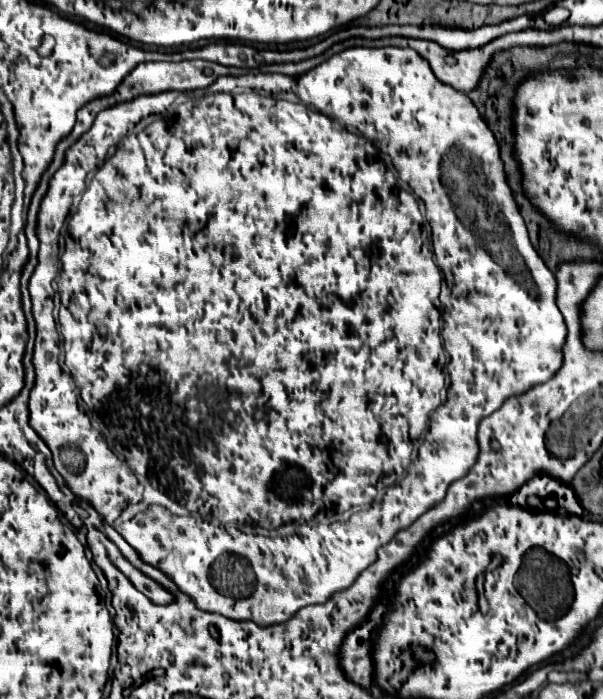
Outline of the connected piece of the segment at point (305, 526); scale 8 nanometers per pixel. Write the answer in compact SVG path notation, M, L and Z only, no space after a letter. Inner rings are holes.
M348 48L348 50L344 50L344 52L340 52L340 54L336 54L336 56L332 56L332 58L330 58L330 60L326 60L326 62L322 62L322 64L320 64L320 66L316 66L316 68L314 68L314 70L310 70L310 72L306 72L306 74L302 74L302 76L298 76L298 78L290 78L290 76L282 76L282 74L258 74L258 76L254 76L254 74L246 74L246 76L240 76L240 78L234 78L234 90L244 90L244 92L222 92L222 90L218 90L218 92L208 92L208 90L196 90L196 92L166 92L166 96L162 96L162 94L152 94L152 96L140 96L140 98L136 98L136 100L132 100L132 102L122 102L122 104L116 104L116 106L112 106L112 108L106 108L106 110L102 110L102 112L98 112L98 116L96 116L96 120L94 120L94 124L92 124L92 128L90 128L90 130L88 130L88 132L86 132L86 134L82 134L82 136L80 136L80 138L78 138L78 140L76 140L76 142L74 142L74 144L72 144L72 148L70 148L70 150L68 150L68 152L66 152L66 155L65 155L65 160L64 160L64 163L63 163L63 165L62 165L62 166L61 166L61 168L60 168L60 169L59 169L59 170L58 170L58 171L57 171L57 172L56 172L56 173L55 173L55 174L54 174L54 175L53 175L53 177L52 177L52 179L51 179L51 180L50 180L50 182L49 182L49 186L50 186L50 187L49 187L49 189L48 189L48 191L47 191L47 193L46 193L46 195L45 195L45 196L44 196L44 198L43 198L43 200L42 200L42 202L41 202L41 205L40 205L40 210L39 210L39 213L38 213L38 216L37 216L37 226L36 226L36 235L37 235L37 237L38 237L38 240L39 240L39 252L38 252L38 264L37 264L37 266L36 266L36 268L35 268L35 270L34 270L34 273L33 273L33 274L32 274L32 276L31 276L31 278L30 278L30 280L29 280L29 284L28 284L28 290L29 290L29 294L30 294L30 297L31 297L31 302L32 302L32 314L33 314L33 317L34 317L34 320L35 320L35 323L36 323L36 338L35 338L35 345L34 345L34 353L33 353L33 359L32 359L32 363L33 363L33 366L34 366L34 370L36 370L36 382L34 382L34 388L32 388L32 390L30 390L30 402L28 402L28 410L30 410L30 426L32 426L32 428L34 428L34 430L36 430L36 434L38 434L38 436L40 436L40 438L42 438L42 440L44 440L44 442L46 442L46 446L48 446L48 448L50 448L50 452L52 452L52 460L54 460L54 466L56 466L56 470L58 470L58 472L60 472L60 474L62 474L62 478L64 478L64 480L66 480L66 484L68 484L68 488L70 488L70 490L72 490L72 494L74 494L74 496L76 496L76 498L80 498L80 500L86 500L86 502L90 502L90 504L92 504L92 506L94 506L94 510L96 510L96 512L98 512L98 514L100 514L100 516L102 516L102 518L104 518L104 522L106 522L106 524L110 524L110 526L112 526L112 528L114 528L114 530L116 530L116 532L118 532L118 534L120 534L120 536L122 536L122 538L124 538L124 540L126 540L126 542L128 542L128 544L130 544L130 546L132 546L132 548L134 548L134 550L136 550L136 552L138 552L138 554L140 554L140 558L142 558L142 560L144 560L144 562L146 562L146 564L150 564L150 566L154 566L154 568L158 568L158 570L160 570L160 572L164 572L164 574L166 574L166 576L168 576L168 578L170 578L170 580L172 580L172 582L174 582L174 584L176 584L176 586L178 586L178 590L180 590L180 592L184 592L184 594L188 594L188 596L190 596L190 598L192 598L192 600L194 600L194 604L196 604L196 608L200 608L200 610L204 610L204 612L214 612L214 614L222 614L222 616L226 616L226 618L230 618L230 620L252 620L252 622L256 622L256 624L258 624L258 626L270 626L270 624L278 624L278 622L286 622L286 620L288 620L288 618L292 618L292 616L294 616L294 614L296 614L296 612L298 612L298 610L300 610L300 608L304 608L304 606L310 606L310 604L324 604L324 602L326 602L326 600L328 600L328 598L330 598L330 596L332 596L332 594L334 594L334 592L340 592L340 590L344 590L344 588L348 588L348 586L350 586L350 584L352 584L352 582L354 582L354 580L356 580L356 578L358 578L358 574L360 574L360 572L362 572L362 570L364 570L364 568L368 568L368 564L372 564L372 562L374 562L374 560L376 560L376 550L378 550L378 548L380 548L380 546L382 546L382 544L386 544L386 542L388 542L388 540L390 540L390 538L392 538L392 536L394 536L394 534L396 534L396 532L398 532L398 530L402 530L402 528L408 528L408 526L410 526L410 524L412 524L412 522L414 522L414 520L416 520L416 518L418 518L418 516L420 516L420 514L424 514L424 512L426 512L426 510L428 510L428 508L432 508L432 506L434 506L434 504L438 504L438 502L440 502L440 500L442 500L442 498L444 498L444 496L446 496L446 490L448 490L448 486L450 486L450 484L452 484L452 482L454 482L454 480L458 480L458 478L462 478L462 476L466 476L466 474L468 474L468 470L470 470L470 468L472 468L472 466L474 466L474 462L476 462L476 456L478 456L478 442L476 442L476 430L478 430L478 424L480 424L480 420L482 420L482 418L484 418L484 416L488 416L488 414L492 414L492 412L494 412L494 410L498 410L498 408L500 408L500 406L502 406L502 402L504 402L504 400L506 400L506 398L510 398L510 396L512 396L512 394L522 394L522 392L526 392L526 390L528 390L528 388L532 388L532 386L536 386L536 384L540 384L540 382L548 382L548 380L550 380L550 378L554 378L554 376L556 376L556 372L558 372L558 370L560 370L560 366L562 366L562 360L564 360L564 354L562 354L562 348L564 348L564 344L566 344L566 336L568 336L568 330L566 330L566 324L564 324L564 318L562 318L562 316L560 316L560 310L558 310L558 306L556 306L556 288L558 288L558 286L556 286L556 278L554 278L554 274L552 274L552 272L550 272L550 270L548 270L548 268L546 268L546 264L544 264L544 262L542 262L542 258L540 258L540 256L538 256L538 254L536 254L536 250L534 250L534 248L532 248L532 244L530 244L530 240L528 240L528 232L526 232L526 224L524 224L524 220L522 220L522 216L520 216L520 212L518 212L518 206L516 206L516 202L514 202L514 198L512 198L512 192L510 192L510 188L508 188L508 184L506 184L506 178L504 178L504 170L502 170L502 160L500 160L500 156L498 156L498 142L496 142L496 138L494 138L494 134L492 134L492 132L490 132L490 128L488 128L488 126L486 126L486 122L484 122L484 120L482 120L482 118L480 118L480 114L478 114L478 110L476 110L476 106L474 106L474 104L472 104L472 102L470 102L470 100L468 100L468 96L466 96L466 94L464 94L464 92L458 92L458 90L454 90L454 88L450 88L450 86L448 86L448 84L444 84L444 82L440 82L440 80L438 80L438 78L436 78L436 76L434 76L434 74L432 74L432 70L430 70L430 66L428 66L428 62L426 62L426 60L422 60L422 58L420 58L420 56L418 56L418 54L416 54L416 52L414 52L414 50L410 50L410 48ZM282 92L294 92L294 94L296 94L296 96L298 96L298 98L300 98L300 100L304 100L304 102L290 102L290 100L284 100L284 98L276 98L276 96L280 96L280 94L282 94ZM396 172L400 172L400 176L398 176L398 178L400 178L400 180L404 180L404 182L406 182L406 184L408 184L408 186L410 186L410 188L412 188L412 192L414 192L414 196L416 196L416 198L420 198L420 200L424 200L424 208L426 208L426 216L428 216L428 224L430 224L430 226L432 226L432 246L433 246L433 252L434 252L434 257L435 257L435 262L438 262L438 266L436 266L436 264L434 264L434 260L432 260L432 250L430 250L430 238L428 238L428 234L426 234L426 230L424 230L424 218L422 218L422 214L420 214L420 208L418 208L418 202L416 202L416 198L414 198L414 196L412 196L412 194L410 194L410 192L408 192L408 190L406 190L406 188L402 188L402 186L400 186L400 184L398 184L398 178L396 178ZM81 194L82 194L82 198L80 198L80 202L78 202L78 208L76 208L76 212L74 212L74 214L72 214L72 216L70 216L70 220L68 220L68 228L66 228L66 234L64 234L64 252L62 252L62 256L59 256L59 250L58 250L58 239L59 239L59 237L60 237L60 231L61 231L61 228L62 228L62 227L63 227L63 224L64 224L64 221L65 221L65 220L66 220L66 218L67 218L67 216L68 216L68 215L69 215L69 213L70 213L70 206L71 206L71 203L72 203L72 200L73 200L73 199L74 199L74 198L76 198L76 197L78 197L78 196L79 196L79 195L81 195ZM476 200L480 200L480 204L484 204L484 208L496 208L496 212L498 212L498 232L492 232L492 234L498 234L498 244L496 244L496 242L494 242L494 240L492 240L492 242L490 242L490 244L488 244L488 238L486 238L486 232L472 232L472 230L468 230L468 228L466 228L466 218L464 218L464 208L472 208L472 204L476 204ZM53 280L54 280L54 282L56 282L56 290L58 290L58 294L60 294L60 328L62 328L62 336L64 336L64 352L66 352L66 366L68 366L68 368L70 368L70 376L72 376L72 378L70 378L70 376L68 376L68 374L64 374L64 372L62 372L62 368L60 368L60 364L58 364L58 344L59 344L59 334L58 334L58 331L57 331L57 328L56 328L56 323L55 323L55 321L54 321L54 319L53 319L53 316L52 316L52 312L53 312L53 308L54 308L54 304L53 304L53 300L52 300L52 295L54 295L54 293L55 293L55 290L54 290L54 289L53 289L53 288L52 288L52 282L53 282ZM440 300L442 300L442 304L444 304L444 306L446 306L446 312L444 312L444 332L442 332L442 338L444 338L444 348L446 348L446 350L448 350L448 355L449 355L449 356L448 356L448 357L449 357L449 358L450 358L450 359L449 359L449 360L448 360L448 363L447 363L447 369L448 369L448 372L449 372L449 376L450 376L450 380L452 380L452 384L450 384L450 388L448 388L448 398L446 398L446 402L444 402L444 404L440 404L440 390L442 390L442 386L444 386L444 370L446 370L446 364L438 364L438 358L440 358L440 354L442 354L442 352L444 352L444 348L442 348L442 340L440 340L440 328L442 328L442 322L440 322L440 320L442 320L442 304L440 304ZM130 380L134 380L134 382L136 382L136 396L134 396L134 392L132 392L132 394L130 394L130 398L126 398L126 396L124 396L124 398L122 398L122 392L124 392L124 386L122 386L122 384L128 384L128 383L129 383L129 381L130 381ZM74 388L78 388L78 392L80 392L80 398L82 398L82 400L84 400L84 404L86 404L86 406L88 406L88 414L86 414L86 412L84 412L84 410L82 410L82 408L80 408L80 406L78 406L78 398L76 398L76 392L74 392ZM430 412L432 412L432 416L430 416L430 428L428 428L428 436L426 436L426 440L424 440L424 444L422 444L422 446L420 446L420 450L418 450L418 458L416 458L416 460L414 460L414 462L410 462L410 454L412 454L412 450L414 450L414 444L416 444L416 442L418 442L418 438L420 438L420 434L422 434L422 432L424 432L424 428L426 428L426 424L428 424L428 414L430 414ZM136 476L144 476L144 479L145 479L145 480L148 480L148 482L150 482L150 484L152 484L152 486L154 486L154 488L158 488L158 490L160 490L160 492L166 492L166 494L168 494L168 496L170 496L170 498L172 498L172 500L176 500L176 502L178 502L178 504L180 504L180 506L182 506L182 508L184 508L184 510L186 510L186 512L188 512L188 514L190 514L190 516L188 516L188 520L184 520L184 514L182 514L182 516L174 516L174 514L172 514L172 512L170 512L170 510L168 510L168 508L166 508L166 506L158 506L158 504L146 504L146 500L144 500L144 492L142 492L142 500L138 500L138 502L136 502ZM176 518L182 518L182 520L184 520L184 526L182 526L182 532L176 532L176 538L174 538L174 540L170 540L170 538L168 538L168 540L148 540L148 538L154 538L154 536L156 536L156 538L162 538L162 536L168 536L168 534L170 534L170 532L172 532L172 528L174 528L174 524L176 524ZM136 522L140 522L140 536L148 536L148 538L140 538L140 536L136 536ZM216 560L218 560L218 590L216 590L216 586L214 586L214 584L212 584L212 582L210 582L210 576L212 576L212 564L214 564L214 562L216 562Z

